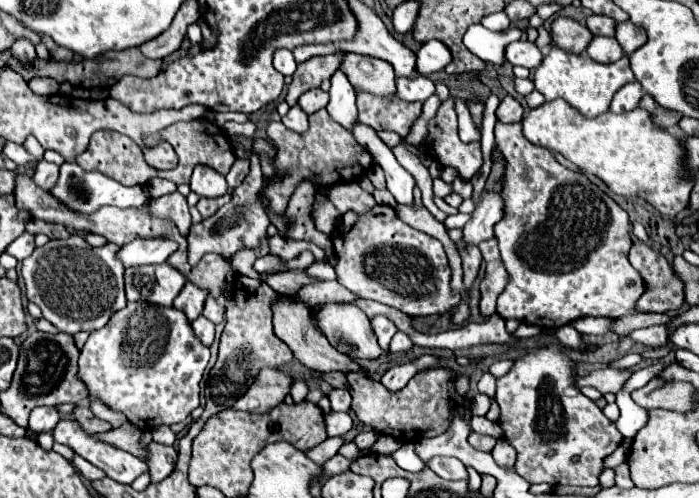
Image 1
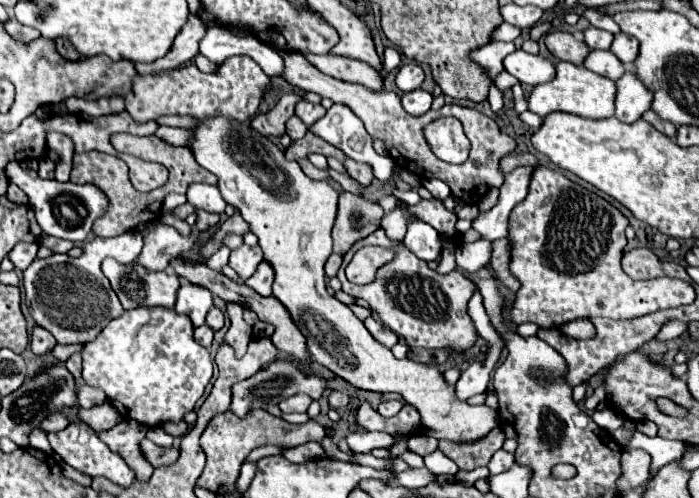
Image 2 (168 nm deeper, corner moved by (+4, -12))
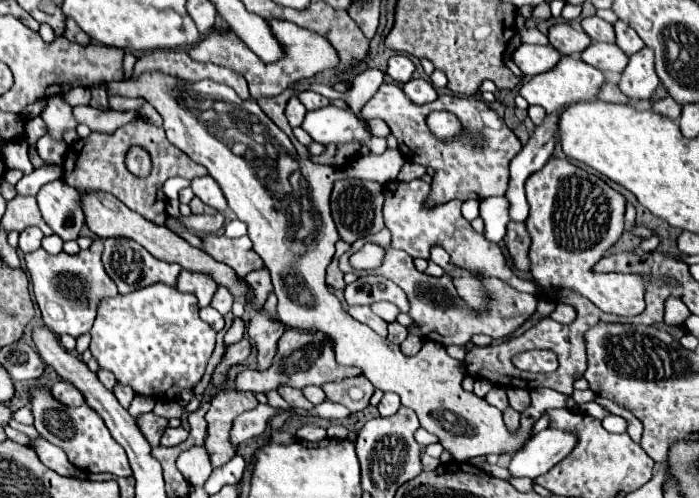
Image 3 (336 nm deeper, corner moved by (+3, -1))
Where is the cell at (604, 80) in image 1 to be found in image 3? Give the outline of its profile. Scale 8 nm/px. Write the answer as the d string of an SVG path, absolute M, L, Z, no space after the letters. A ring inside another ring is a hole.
M563 55L561 61L551 71L535 75L531 81L527 81L519 89L519 93L527 99L529 105L541 105L547 113L555 113L565 105L571 105L577 101L595 101L605 81L607 79L599 69L595 69L593 65L587 65L577 55Z

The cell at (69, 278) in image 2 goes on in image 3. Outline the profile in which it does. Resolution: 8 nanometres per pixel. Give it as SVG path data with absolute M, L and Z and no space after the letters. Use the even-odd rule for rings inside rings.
M95 239L89 249L79 251L77 255L67 255L65 251L61 251L59 255L49 255L45 249L37 249L35 253L25 255L25 265L31 275L37 305L43 313L45 325L53 333L57 335L67 333L71 337L89 333L99 303L105 297L119 295L111 277L103 269L101 253L103 253L103 239Z

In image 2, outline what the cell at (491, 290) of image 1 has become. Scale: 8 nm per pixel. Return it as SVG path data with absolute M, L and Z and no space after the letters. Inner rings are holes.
M508 238L494 240L494 252L492 252L490 266L492 266L492 270L496 272L496 276L498 276L498 280L502 284L506 284L512 292L518 292L520 282L512 276L510 266L508 266L508 262L510 262L510 248L512 248L512 244L510 244Z

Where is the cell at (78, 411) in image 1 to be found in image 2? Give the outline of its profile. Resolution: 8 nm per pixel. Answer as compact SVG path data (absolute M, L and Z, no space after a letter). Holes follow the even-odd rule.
M122 420L112 430L104 430L98 434L102 442L106 442L114 452L118 452L126 460L126 464L130 464L138 480L148 480L154 472L150 462L142 456L142 448L140 448L140 442L146 436L144 430L148 432L148 428L138 424L136 420Z

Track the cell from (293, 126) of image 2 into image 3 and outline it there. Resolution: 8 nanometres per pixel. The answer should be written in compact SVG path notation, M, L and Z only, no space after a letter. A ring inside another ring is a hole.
M291 97L289 103L287 103L287 109L285 109L285 115L289 119L289 125L291 127L299 127L303 123L305 113L307 113L307 109L303 107L303 103L297 97Z

